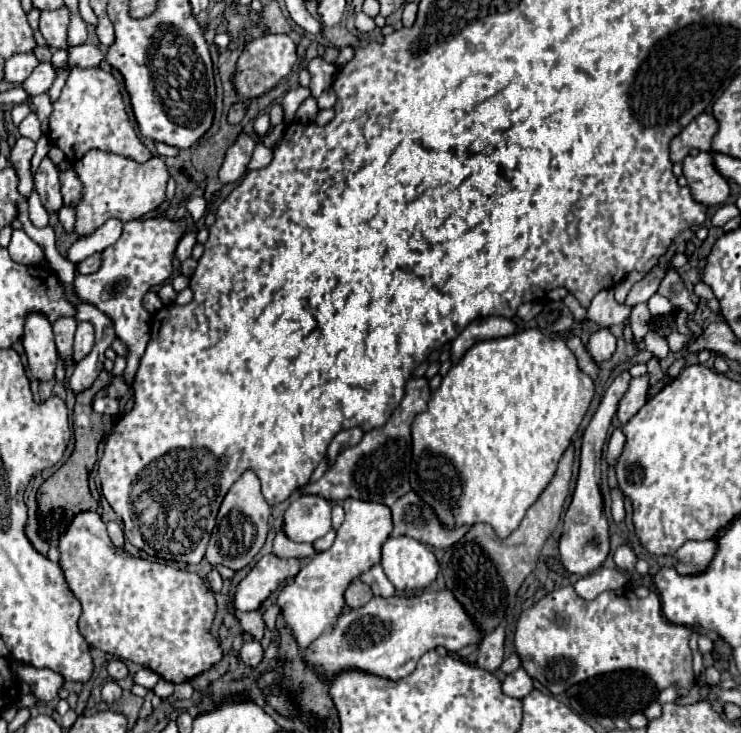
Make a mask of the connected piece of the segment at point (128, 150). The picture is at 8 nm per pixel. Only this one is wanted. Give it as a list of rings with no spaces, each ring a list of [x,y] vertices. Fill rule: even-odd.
[[[103,68],[71,70],[59,100],[53,104],[49,130],[53,144],[65,152],[65,158],[69,162],[77,162],[89,148],[101,148],[115,154],[123,154],[135,158],[137,162],[147,162],[149,158],[153,158],[153,154],[139,140],[135,126],[131,124],[125,112],[119,82],[113,78],[111,72],[105,72]]]

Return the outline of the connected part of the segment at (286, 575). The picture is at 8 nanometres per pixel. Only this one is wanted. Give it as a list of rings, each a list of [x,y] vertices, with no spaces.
[[[275,554],[263,556],[239,582],[233,606],[241,612],[257,610],[281,586],[281,582],[295,578],[299,570],[301,564],[297,558],[283,560]]]

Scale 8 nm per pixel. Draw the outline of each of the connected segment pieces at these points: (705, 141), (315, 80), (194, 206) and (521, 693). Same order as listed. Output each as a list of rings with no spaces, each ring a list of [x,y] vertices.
[[[699,114],[679,136],[671,142],[671,162],[681,162],[691,148],[711,150],[711,140],[717,134],[719,126],[713,114]]]
[[[317,56],[317,58],[309,60],[307,70],[309,70],[309,74],[311,74],[311,84],[309,84],[311,94],[317,98],[323,90],[327,90],[327,88],[331,86],[333,76],[335,76],[335,72],[337,72],[337,66],[335,66],[335,64],[329,64],[329,62],[325,62],[321,56]]]
[[[191,197],[186,204],[187,211],[194,222],[197,222],[206,212],[207,201],[204,197]]]
[[[523,668],[515,670],[513,674],[509,674],[505,678],[505,682],[503,682],[503,692],[507,696],[511,696],[511,698],[523,700],[531,690],[533,690],[533,678]]]

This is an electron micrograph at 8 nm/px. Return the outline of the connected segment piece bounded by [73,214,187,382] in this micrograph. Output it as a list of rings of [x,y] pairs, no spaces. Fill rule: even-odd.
[[[157,214],[153,218],[137,218],[123,224],[121,238],[101,252],[101,266],[93,274],[77,274],[73,280],[73,292],[77,300],[93,304],[97,310],[107,314],[113,324],[117,338],[121,338],[127,348],[127,368],[125,378],[133,382],[135,370],[139,366],[139,358],[145,352],[149,342],[149,320],[151,314],[143,308],[143,296],[159,284],[165,284],[173,272],[173,256],[179,240],[187,230],[187,220],[173,220],[165,214]]]

